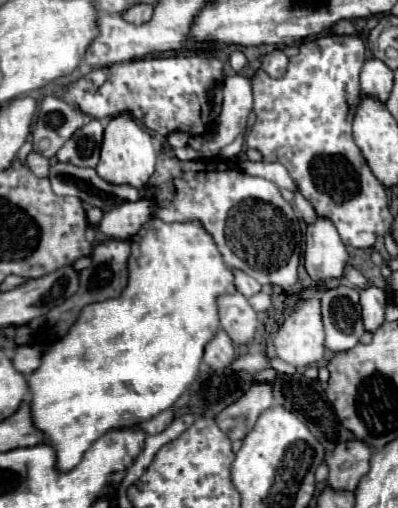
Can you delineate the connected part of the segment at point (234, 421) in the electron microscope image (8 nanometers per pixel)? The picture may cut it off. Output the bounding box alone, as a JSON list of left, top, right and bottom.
[215,370,277,440]

